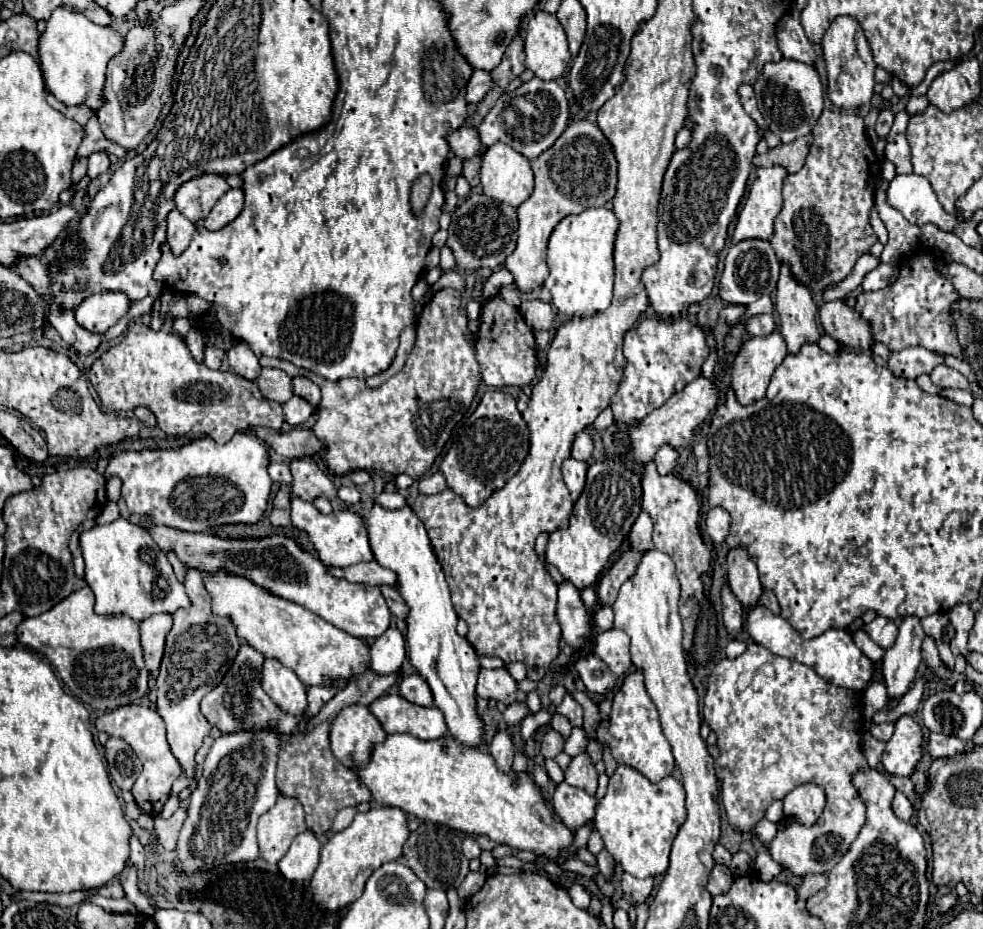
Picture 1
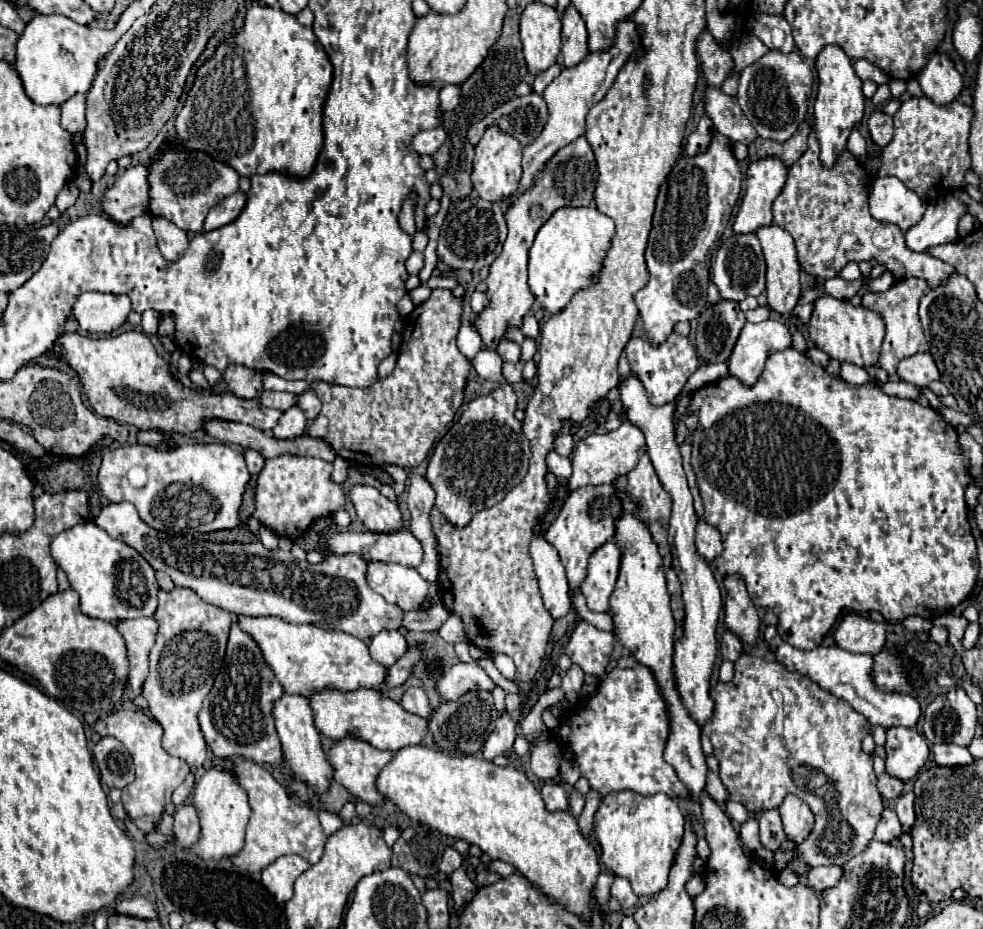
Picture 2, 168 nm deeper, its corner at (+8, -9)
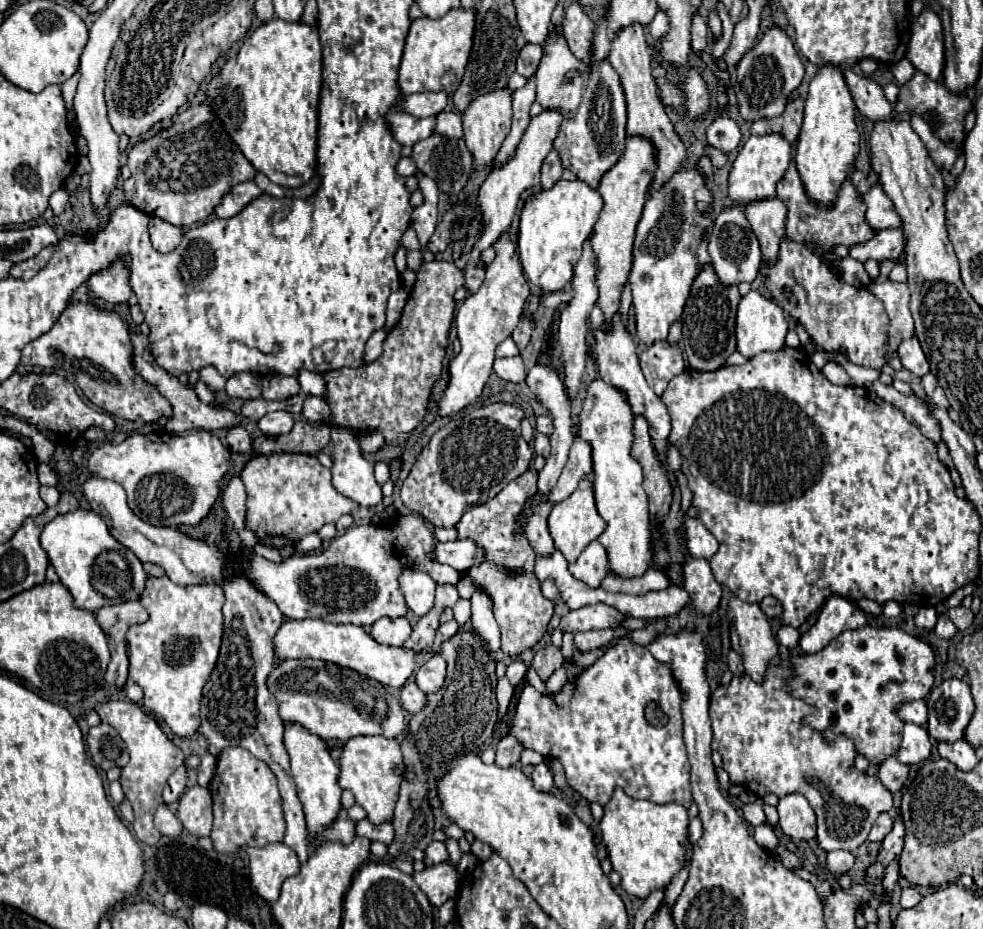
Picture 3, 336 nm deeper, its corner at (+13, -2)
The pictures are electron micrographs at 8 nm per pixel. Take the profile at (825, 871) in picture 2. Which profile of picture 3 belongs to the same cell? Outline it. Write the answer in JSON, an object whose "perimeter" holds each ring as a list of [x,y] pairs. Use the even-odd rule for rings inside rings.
{"perimeter":[[[830,851],[826,855],[826,869],[836,875],[836,877],[842,877],[850,871],[850,857],[852,857],[852,865],[856,861],[854,855],[850,855],[848,851]]]}

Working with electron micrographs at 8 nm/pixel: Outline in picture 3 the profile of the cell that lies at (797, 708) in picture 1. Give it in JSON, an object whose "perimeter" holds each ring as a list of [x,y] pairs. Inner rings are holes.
{"perimeter":[[[768,665],[764,681],[756,683],[746,673],[734,675],[728,685],[720,685],[710,699],[710,719],[712,719],[712,749],[722,755],[722,767],[728,771],[734,785],[750,789],[754,795],[764,797],[768,793],[802,793],[818,817],[816,841],[824,851],[856,851],[868,837],[872,823],[882,811],[892,807],[892,793],[876,779],[854,767],[856,747],[846,735],[836,735],[830,729],[816,731],[804,717],[808,713],[806,701],[794,697],[790,679],[796,677],[790,667]]]}

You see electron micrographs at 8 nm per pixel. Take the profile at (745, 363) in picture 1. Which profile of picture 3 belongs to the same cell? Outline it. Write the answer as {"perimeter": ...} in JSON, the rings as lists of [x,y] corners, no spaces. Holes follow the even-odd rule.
{"perimeter":[[[750,291],[748,295],[742,297],[738,305],[738,315],[736,315],[738,353],[742,353],[746,359],[752,359],[760,351],[778,351],[778,347],[784,347],[786,333],[788,333],[788,317],[776,303],[772,303],[770,299],[762,297],[756,291]]]}

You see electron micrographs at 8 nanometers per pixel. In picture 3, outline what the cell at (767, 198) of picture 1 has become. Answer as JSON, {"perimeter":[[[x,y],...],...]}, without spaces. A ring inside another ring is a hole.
{"perimeter":[[[762,135],[762,137],[750,137],[744,147],[740,149],[732,171],[730,171],[730,187],[728,197],[736,207],[746,207],[754,201],[774,199],[776,197],[776,183],[786,173],[792,159],[792,147],[790,143],[780,135]]]}

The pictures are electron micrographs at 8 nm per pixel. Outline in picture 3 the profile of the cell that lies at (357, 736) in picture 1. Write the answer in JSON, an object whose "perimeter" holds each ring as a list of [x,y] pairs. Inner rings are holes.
{"perimeter":[[[354,737],[346,741],[340,755],[340,777],[338,785],[342,789],[350,789],[356,797],[356,803],[366,809],[368,819],[372,823],[384,823],[392,819],[392,811],[398,799],[398,789],[402,777],[398,775],[402,763],[400,745],[396,739],[386,737]]]}

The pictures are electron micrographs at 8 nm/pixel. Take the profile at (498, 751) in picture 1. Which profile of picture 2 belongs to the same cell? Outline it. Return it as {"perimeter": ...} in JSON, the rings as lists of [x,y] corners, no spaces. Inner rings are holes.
{"perimeter":[[[503,712],[497,718],[495,732],[491,732],[489,738],[483,744],[483,756],[487,760],[493,760],[495,756],[511,750],[513,740],[515,740],[515,722],[513,722],[513,718],[507,712]]]}

